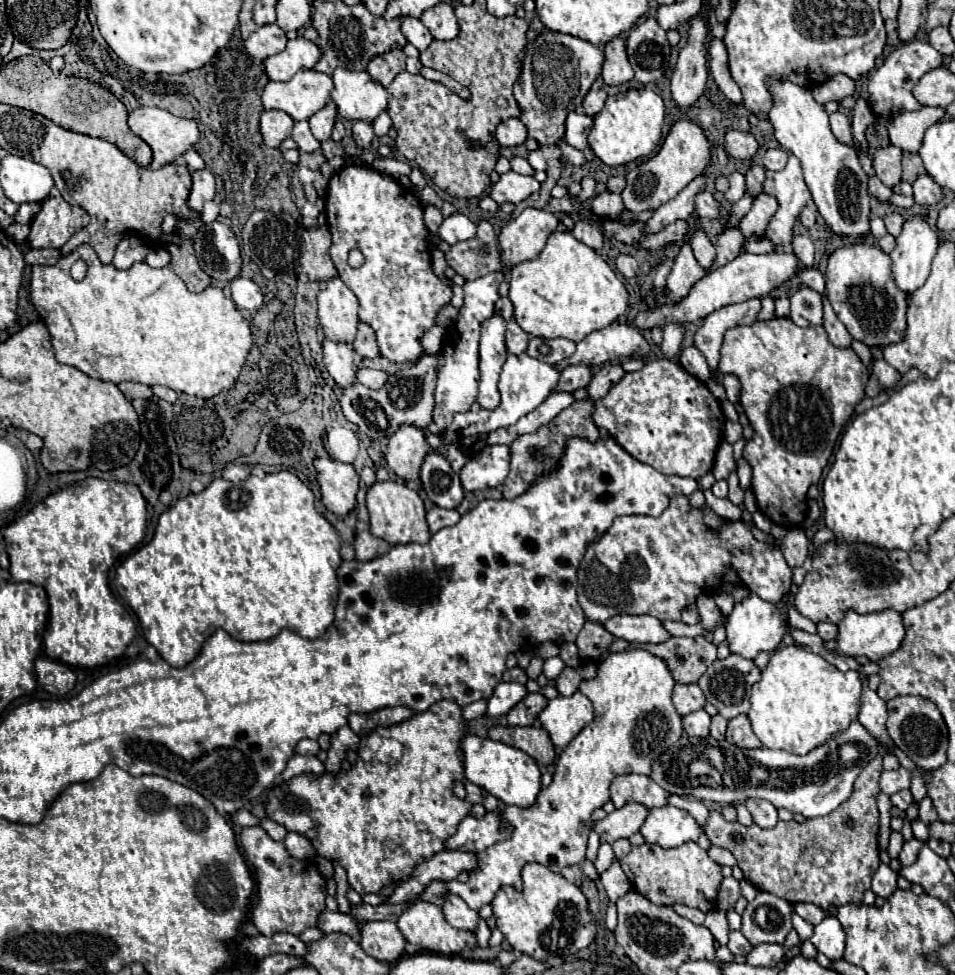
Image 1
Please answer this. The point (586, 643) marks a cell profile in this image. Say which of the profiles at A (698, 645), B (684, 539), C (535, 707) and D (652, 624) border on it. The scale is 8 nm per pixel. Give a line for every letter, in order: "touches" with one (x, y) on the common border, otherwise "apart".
A: touches (611, 644)
B: touches (594, 621)
C: apart
D: touches (607, 630)

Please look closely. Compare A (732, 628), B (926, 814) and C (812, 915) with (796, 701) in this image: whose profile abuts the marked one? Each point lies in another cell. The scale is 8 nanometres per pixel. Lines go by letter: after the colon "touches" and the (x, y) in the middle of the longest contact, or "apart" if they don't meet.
A: touches (777, 648)
B: apart
C: apart

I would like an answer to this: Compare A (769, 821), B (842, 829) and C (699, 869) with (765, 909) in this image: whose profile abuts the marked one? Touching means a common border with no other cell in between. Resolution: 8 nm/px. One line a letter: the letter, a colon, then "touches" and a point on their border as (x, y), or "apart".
A: apart
B: touches (776, 895)
C: apart

